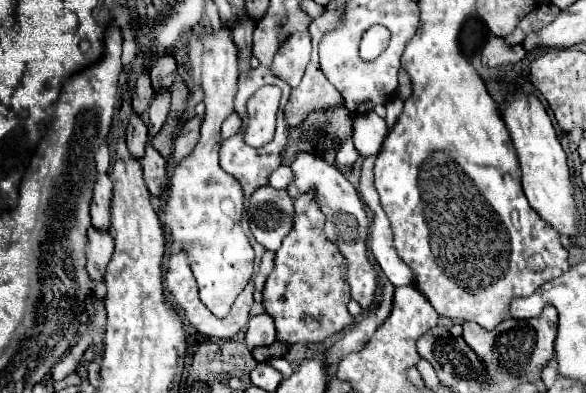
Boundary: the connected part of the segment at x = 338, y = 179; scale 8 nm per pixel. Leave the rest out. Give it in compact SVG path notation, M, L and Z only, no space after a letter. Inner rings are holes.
M301 151L297 155L297 159L291 163L291 169L293 169L295 179L287 187L289 197L299 197L303 193L313 191L319 209L325 213L325 237L335 237L335 245L339 247L341 255L348 261L349 272L346 273L346 281L351 287L351 297L363 309L367 309L371 303L374 303L377 273L367 257L365 239L369 233L369 217L365 213L365 207L363 207L363 201L357 189L353 189L353 185L343 177L339 169L327 165L325 161L321 161L319 157L307 151Z

